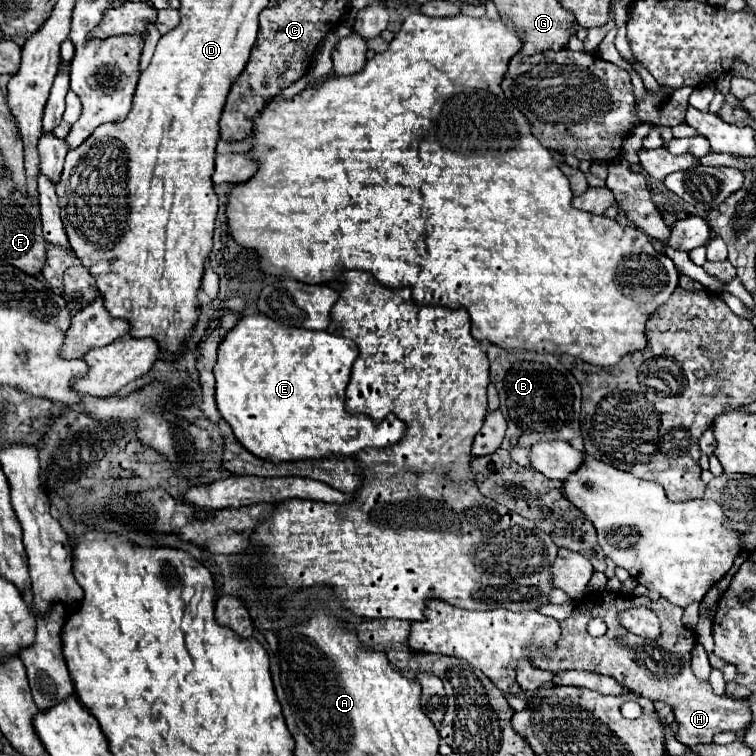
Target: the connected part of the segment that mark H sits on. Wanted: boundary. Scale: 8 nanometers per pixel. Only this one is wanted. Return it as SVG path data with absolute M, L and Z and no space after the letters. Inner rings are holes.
M593 591L585 597L581 597L575 603L573 615L565 621L561 621L561 639L557 643L557 649L549 655L533 653L535 667L549 669L549 671L565 671L565 669L583 669L583 671L595 671L601 675L615 677L619 683L623 683L627 689L631 689L637 695L643 695L651 701L665 701L673 707L675 719L679 723L679 735L677 739L687 745L695 747L701 743L711 743L711 739L717 733L733 731L743 733L751 727L751 709L747 705L745 697L727 697L727 695L715 695L709 681L701 681L695 677L691 669L691 649L695 633L693 629L685 627L681 623L683 609L677 605L667 603L665 599L659 599L655 603L649 601L649 597L621 597L613 593L599 593ZM633 607L649 607L655 611L655 615L661 621L661 639L659 641L637 641L637 637L619 625L619 613L633 609ZM595 617L601 617L607 623L607 633L603 637L591 637L587 633L587 623ZM617 637L627 637L627 645L621 647L615 643Z

